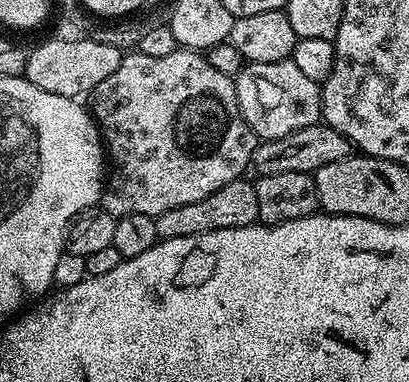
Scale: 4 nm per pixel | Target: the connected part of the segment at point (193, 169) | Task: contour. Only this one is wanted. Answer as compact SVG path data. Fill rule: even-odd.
M179 48L165 58L148 58L148 54L134 50L123 55L120 66L89 93L89 111L98 125L115 176L109 177L100 201L105 212L116 218L136 214L155 217L188 202L208 198L220 186L239 179L245 168L251 167L254 150L260 141L242 117L234 77L220 74L216 66L201 51Z

